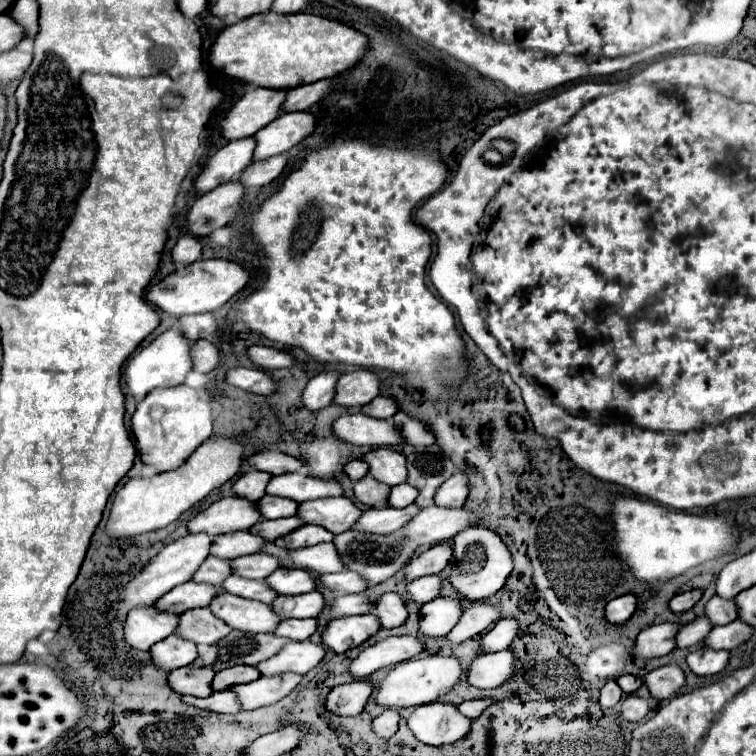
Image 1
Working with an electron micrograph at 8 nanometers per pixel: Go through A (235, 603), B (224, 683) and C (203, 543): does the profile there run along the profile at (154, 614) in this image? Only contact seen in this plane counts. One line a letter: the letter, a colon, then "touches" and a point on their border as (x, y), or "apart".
A: apart
B: apart
C: touches (136, 607)

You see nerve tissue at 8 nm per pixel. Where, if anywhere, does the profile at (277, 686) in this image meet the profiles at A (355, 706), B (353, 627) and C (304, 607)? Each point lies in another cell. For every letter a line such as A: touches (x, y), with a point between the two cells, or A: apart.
A: apart
B: apart
C: apart

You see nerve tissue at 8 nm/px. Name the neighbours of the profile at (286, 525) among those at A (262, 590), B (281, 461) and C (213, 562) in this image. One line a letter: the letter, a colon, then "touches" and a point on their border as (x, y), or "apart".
A: apart
B: apart
C: apart

